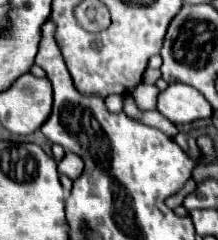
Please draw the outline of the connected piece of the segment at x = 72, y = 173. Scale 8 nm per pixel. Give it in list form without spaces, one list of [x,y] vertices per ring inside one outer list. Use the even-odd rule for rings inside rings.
[[[66,153],[64,159],[58,163],[58,171],[64,173],[66,177],[70,177],[70,179],[76,179],[82,173],[82,169],[84,169],[84,163],[74,153]]]

